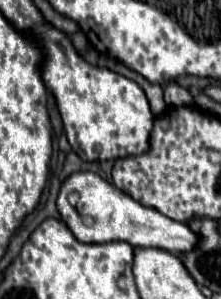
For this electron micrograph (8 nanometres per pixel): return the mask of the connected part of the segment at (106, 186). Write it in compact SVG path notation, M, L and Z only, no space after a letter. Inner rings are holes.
M90 171L74 173L66 179L66 183L60 189L58 195L58 211L62 215L62 221L70 227L74 237L82 243L110 243L110 241L126 241L134 247L156 247L170 253L182 253L190 251L196 245L196 235L188 229L188 225L178 223L174 219L168 219L166 215L158 213L156 209L144 207L138 201L134 201L124 191L116 189L108 181L104 181L100 175ZM78 193L78 203L70 205L68 195Z

